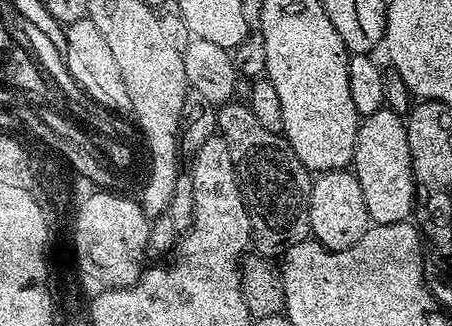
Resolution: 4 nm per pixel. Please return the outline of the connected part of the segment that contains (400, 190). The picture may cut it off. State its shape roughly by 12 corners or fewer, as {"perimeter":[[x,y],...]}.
{"perimeter":[[406,117],[357,126],[351,171],[373,224],[415,212]]}

